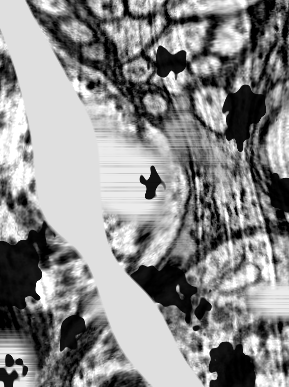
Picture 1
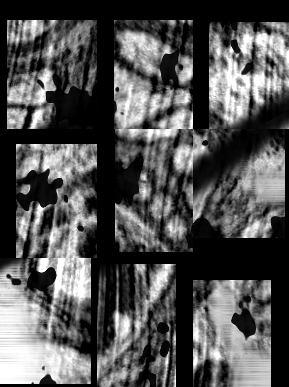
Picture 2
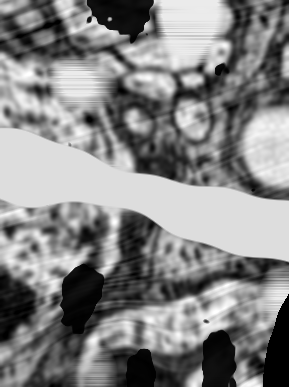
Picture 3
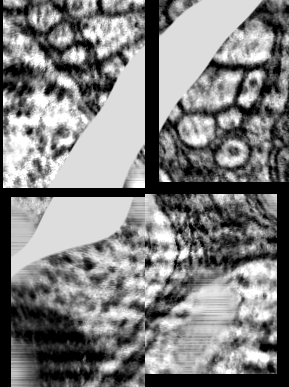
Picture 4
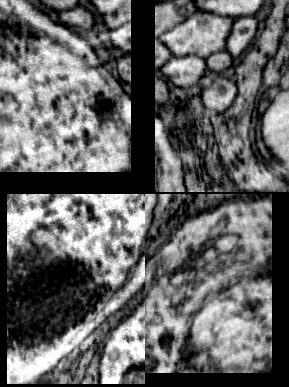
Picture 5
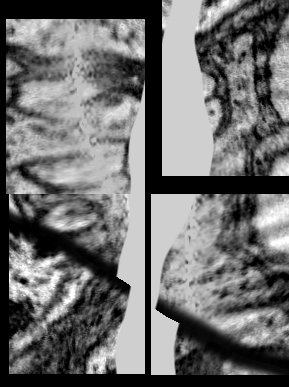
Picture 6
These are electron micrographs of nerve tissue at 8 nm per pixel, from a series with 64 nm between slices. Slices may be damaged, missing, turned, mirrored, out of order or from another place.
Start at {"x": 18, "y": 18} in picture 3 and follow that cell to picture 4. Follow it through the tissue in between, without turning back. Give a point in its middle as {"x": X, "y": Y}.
{"x": 63, "y": 36}

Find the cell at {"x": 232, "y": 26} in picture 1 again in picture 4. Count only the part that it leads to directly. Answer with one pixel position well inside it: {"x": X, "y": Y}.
{"x": 254, "y": 84}

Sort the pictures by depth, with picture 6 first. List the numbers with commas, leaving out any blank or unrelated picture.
6, 3, 2, 1, 5, 4

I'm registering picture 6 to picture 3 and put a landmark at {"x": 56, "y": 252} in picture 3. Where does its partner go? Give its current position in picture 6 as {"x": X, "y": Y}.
{"x": 24, "y": 265}

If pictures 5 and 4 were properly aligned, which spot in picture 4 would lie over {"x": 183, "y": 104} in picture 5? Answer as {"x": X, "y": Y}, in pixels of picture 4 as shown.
{"x": 192, "y": 169}

